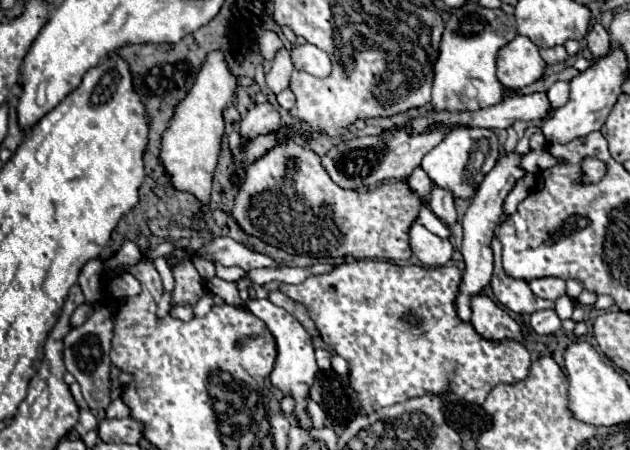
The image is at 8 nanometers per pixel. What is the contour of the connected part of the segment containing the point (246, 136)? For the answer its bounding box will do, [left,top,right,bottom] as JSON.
[240,104,282,146]

